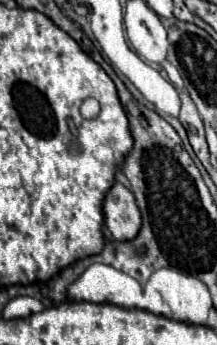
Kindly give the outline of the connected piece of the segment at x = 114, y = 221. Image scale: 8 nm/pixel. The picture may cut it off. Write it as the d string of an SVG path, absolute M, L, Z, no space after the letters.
M118 181L104 199L104 223L116 241L136 239L142 229L142 215L134 195Z

